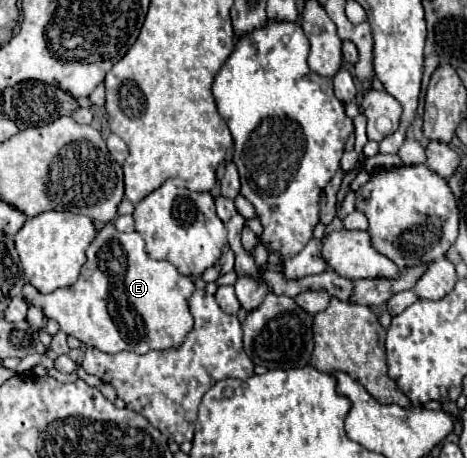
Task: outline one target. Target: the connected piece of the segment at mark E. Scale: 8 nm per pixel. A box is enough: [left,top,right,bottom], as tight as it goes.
[24,222,196,354]

